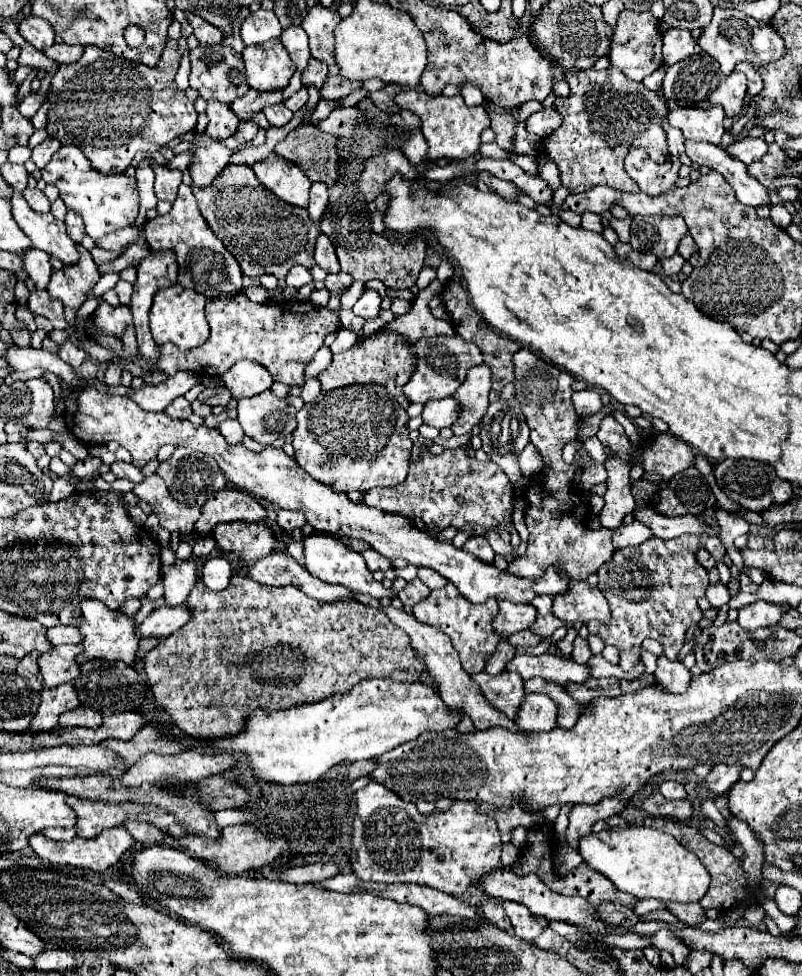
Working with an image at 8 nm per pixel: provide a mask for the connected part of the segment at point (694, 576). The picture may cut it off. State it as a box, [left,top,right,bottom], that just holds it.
[586,535,708,671]

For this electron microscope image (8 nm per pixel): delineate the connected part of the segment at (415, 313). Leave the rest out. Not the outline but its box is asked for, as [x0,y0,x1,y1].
[386,279,454,343]

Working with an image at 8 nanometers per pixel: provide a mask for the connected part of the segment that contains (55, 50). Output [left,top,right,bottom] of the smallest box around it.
[44,43,84,65]

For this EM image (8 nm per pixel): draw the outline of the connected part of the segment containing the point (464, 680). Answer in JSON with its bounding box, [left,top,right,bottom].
[384,607,520,731]

